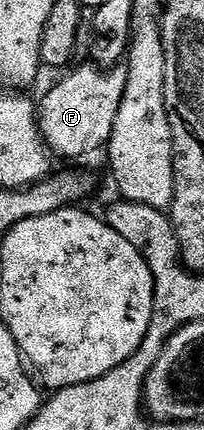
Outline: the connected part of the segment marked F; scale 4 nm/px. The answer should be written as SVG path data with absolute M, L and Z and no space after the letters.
M82 64L74 69L43 96L42 102L40 98L38 106L42 137L46 139L51 155L58 157L59 154L62 158L82 158L101 146L103 149L109 143L112 124L116 124L116 112L120 112L120 100L126 83L126 71L122 68Z

